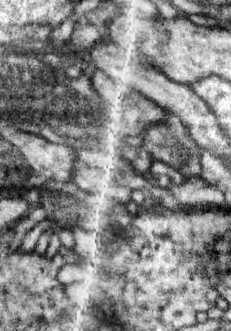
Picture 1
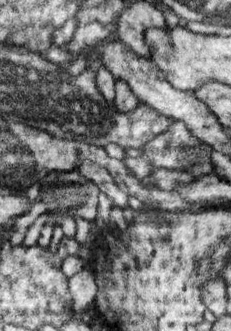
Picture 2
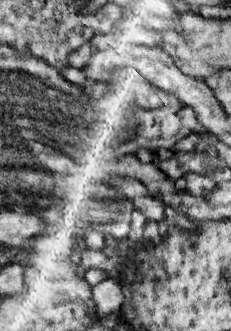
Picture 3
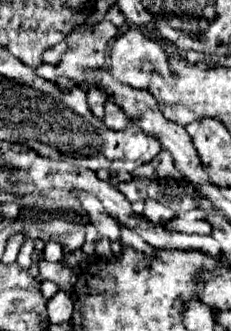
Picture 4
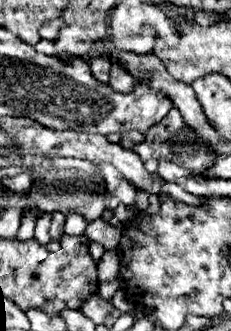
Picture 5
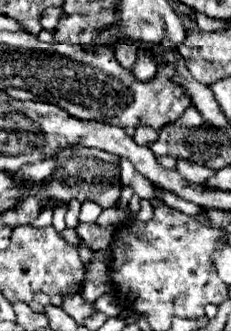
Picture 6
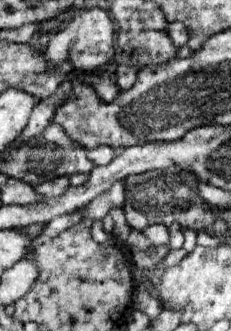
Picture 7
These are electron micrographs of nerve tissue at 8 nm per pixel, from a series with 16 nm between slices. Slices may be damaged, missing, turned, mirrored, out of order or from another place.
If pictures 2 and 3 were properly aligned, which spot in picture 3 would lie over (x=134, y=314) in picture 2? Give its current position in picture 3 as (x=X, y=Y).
(x=162, y=325)

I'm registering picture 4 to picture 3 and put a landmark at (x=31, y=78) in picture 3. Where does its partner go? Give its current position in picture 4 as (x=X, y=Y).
(x=6, y=79)

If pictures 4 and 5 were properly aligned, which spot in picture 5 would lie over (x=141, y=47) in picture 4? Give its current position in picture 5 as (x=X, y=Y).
(x=139, y=10)

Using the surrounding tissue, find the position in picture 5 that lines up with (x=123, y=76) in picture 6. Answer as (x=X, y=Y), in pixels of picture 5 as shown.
(x=99, y=88)

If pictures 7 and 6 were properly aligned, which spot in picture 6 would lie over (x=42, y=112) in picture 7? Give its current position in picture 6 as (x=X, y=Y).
(x=204, y=98)

